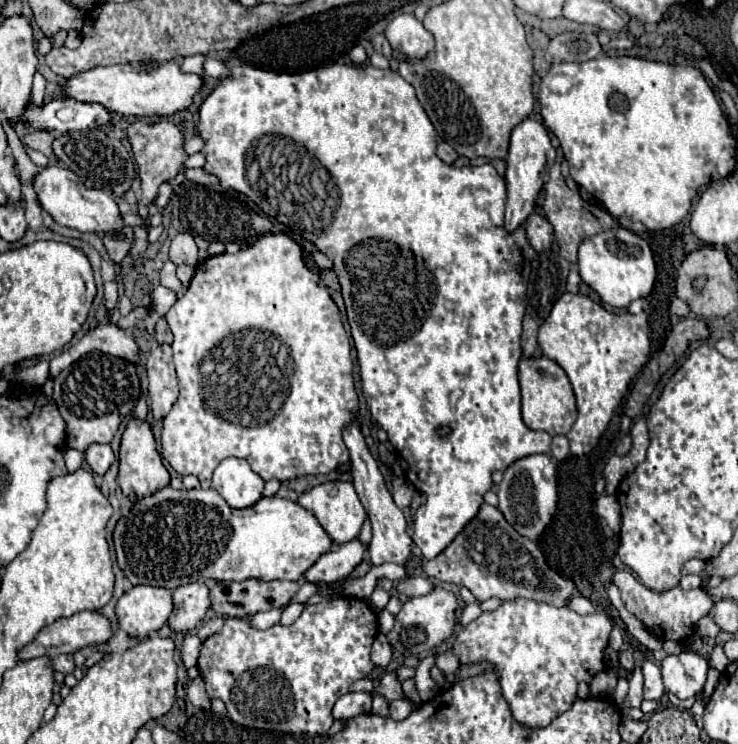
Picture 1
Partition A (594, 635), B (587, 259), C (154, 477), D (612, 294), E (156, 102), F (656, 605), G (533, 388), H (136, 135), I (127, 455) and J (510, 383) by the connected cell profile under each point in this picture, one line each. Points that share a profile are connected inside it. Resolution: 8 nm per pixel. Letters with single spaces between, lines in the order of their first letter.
A
B D
C I
E
F
G
H
J

